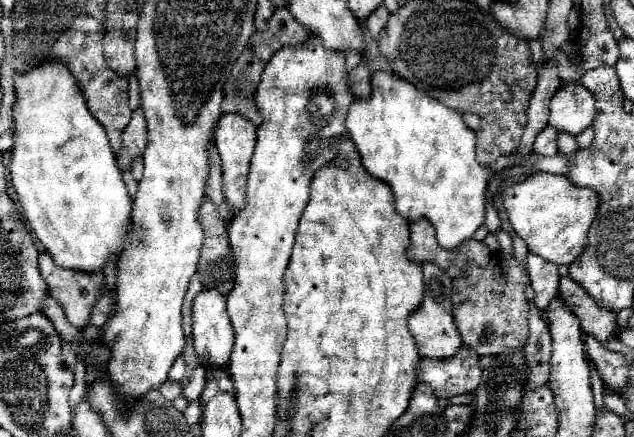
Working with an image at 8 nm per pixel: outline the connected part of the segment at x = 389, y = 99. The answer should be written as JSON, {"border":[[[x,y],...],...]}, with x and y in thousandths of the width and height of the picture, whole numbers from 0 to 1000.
{"border":[[[606,160],[587,174],[587,220],[552,238],[546,302],[565,339],[574,384],[615,421],[625,449],[625,485],[644,508],[662,494],[675,499],[688,522],[691,558],[703,572],[722,568],[732,549],[744,545],[763,508],[763,435],[776,394],[804,375],[826,375],[845,394],[896,394],[896,375],[883,352],[871,362],[852,362],[842,348],[833,357],[808,352],[776,380],[754,375],[748,352],[751,302],[735,288],[732,261],[691,238],[681,220],[644,192],[644,183],[631,183],[631,174]]]}

